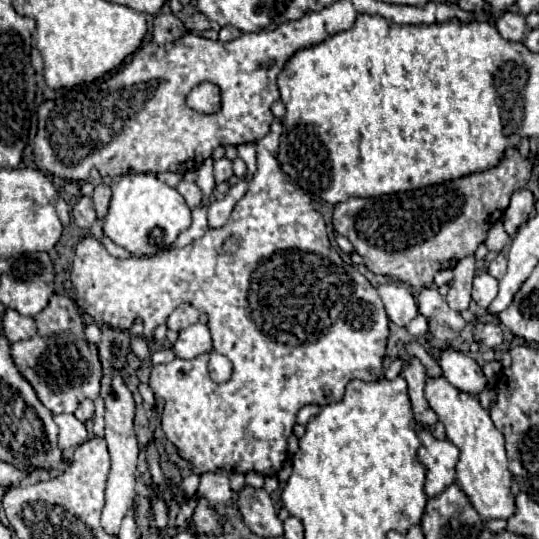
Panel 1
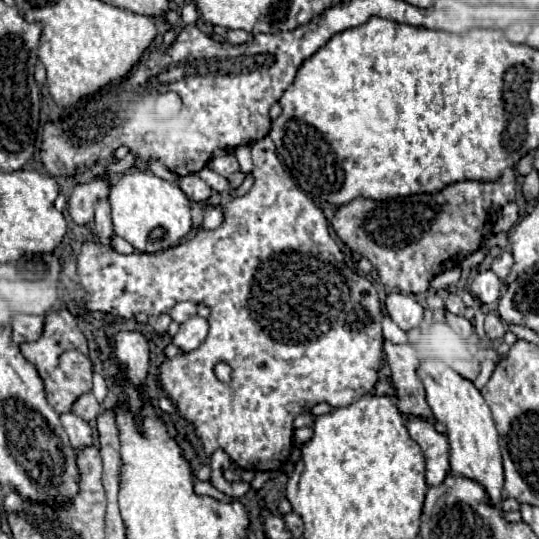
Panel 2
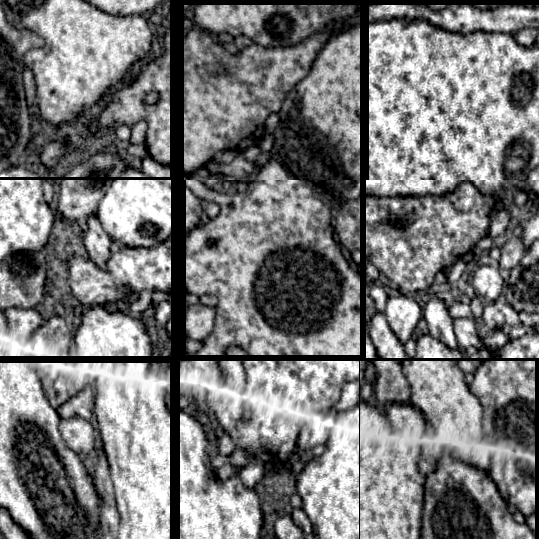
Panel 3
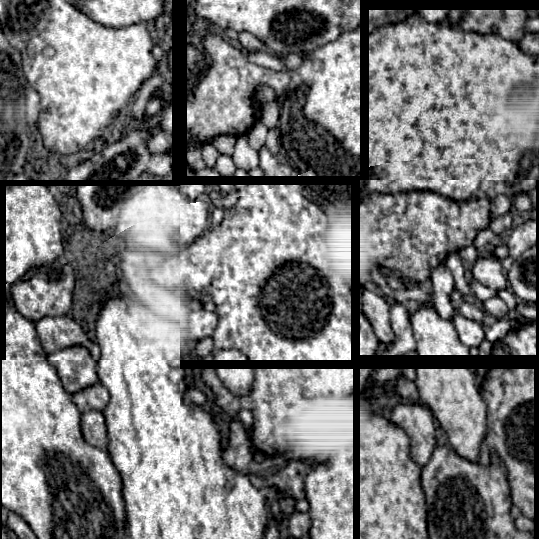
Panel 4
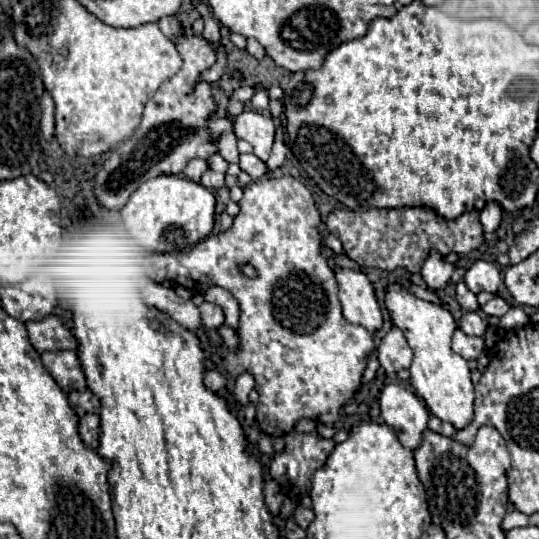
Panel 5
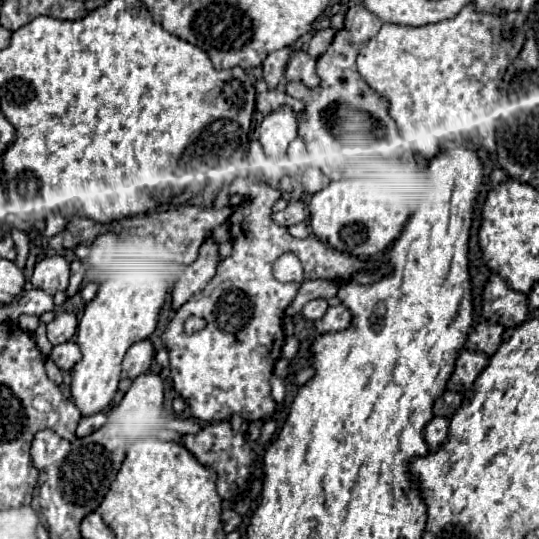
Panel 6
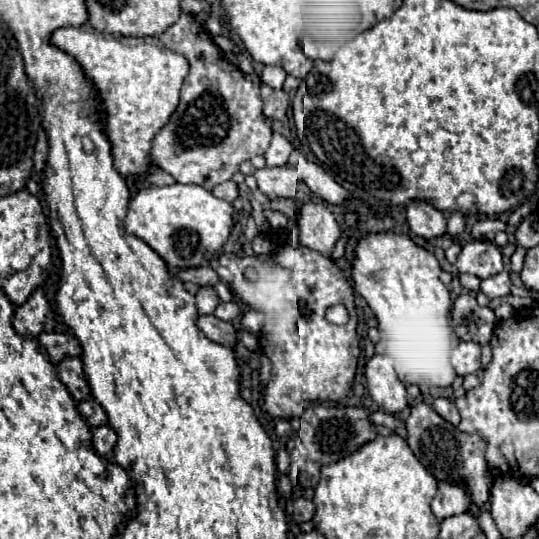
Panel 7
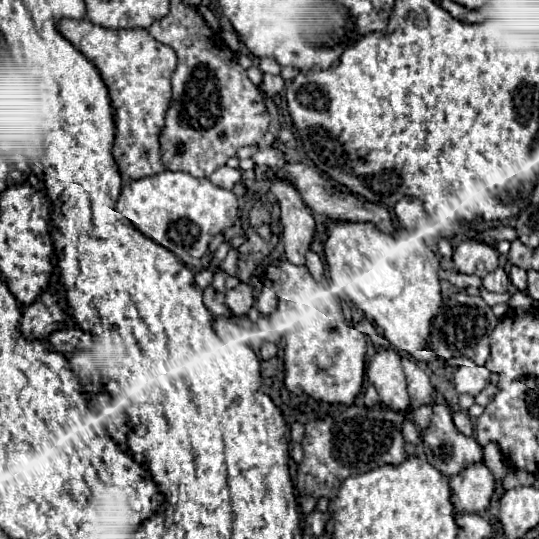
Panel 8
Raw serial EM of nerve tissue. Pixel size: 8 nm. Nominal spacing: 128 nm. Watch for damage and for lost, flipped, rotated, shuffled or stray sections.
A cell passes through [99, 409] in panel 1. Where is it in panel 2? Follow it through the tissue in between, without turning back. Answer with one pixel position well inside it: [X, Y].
[100, 390]

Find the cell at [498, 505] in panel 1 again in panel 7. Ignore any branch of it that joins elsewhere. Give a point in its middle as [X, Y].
[402, 283]

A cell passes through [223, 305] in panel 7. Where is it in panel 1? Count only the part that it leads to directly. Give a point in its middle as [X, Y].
[196, 340]

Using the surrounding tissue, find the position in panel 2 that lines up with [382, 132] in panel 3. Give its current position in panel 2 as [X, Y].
[377, 128]

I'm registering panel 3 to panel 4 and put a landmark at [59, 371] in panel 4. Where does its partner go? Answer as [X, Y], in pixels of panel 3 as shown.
[45, 376]

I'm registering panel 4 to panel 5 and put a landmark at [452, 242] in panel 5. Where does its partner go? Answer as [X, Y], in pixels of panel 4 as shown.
[456, 235]

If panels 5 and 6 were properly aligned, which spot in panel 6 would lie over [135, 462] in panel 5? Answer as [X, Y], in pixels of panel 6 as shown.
[399, 463]

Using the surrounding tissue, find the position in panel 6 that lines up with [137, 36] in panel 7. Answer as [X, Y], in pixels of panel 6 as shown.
[405, 25]

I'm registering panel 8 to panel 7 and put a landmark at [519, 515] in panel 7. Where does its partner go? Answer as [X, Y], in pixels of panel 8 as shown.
[530, 526]

